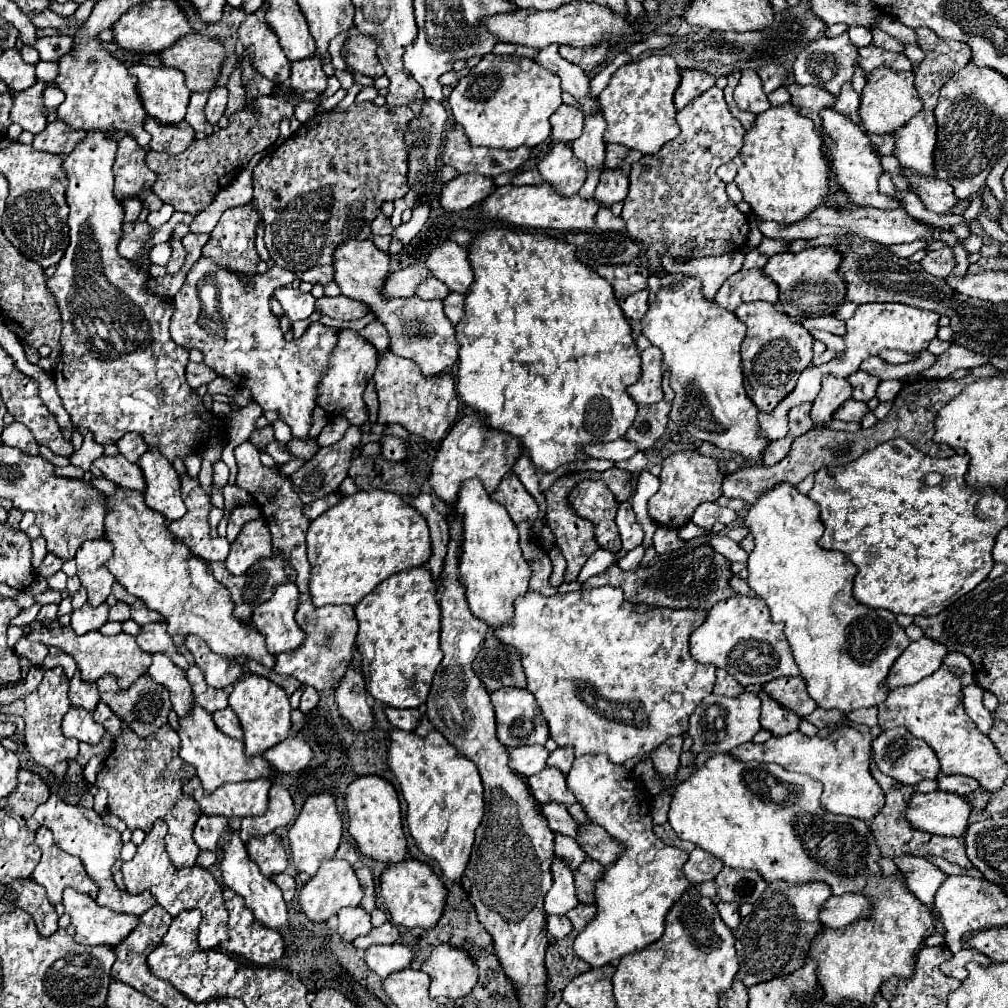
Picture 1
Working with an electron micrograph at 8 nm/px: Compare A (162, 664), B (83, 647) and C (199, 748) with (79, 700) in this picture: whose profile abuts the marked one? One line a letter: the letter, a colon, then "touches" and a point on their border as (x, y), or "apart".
A: apart
B: touches (83, 680)
C: apart

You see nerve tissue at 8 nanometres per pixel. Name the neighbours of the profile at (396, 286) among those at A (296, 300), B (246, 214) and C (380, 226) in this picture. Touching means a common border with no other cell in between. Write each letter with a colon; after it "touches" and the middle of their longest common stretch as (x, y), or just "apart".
A: apart
B: apart
C: apart

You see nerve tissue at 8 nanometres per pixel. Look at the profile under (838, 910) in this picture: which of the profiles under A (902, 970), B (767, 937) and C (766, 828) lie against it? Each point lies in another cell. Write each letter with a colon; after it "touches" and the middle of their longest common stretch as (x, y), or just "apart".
A: touches (852, 921)
B: touches (821, 910)
C: touches (847, 893)

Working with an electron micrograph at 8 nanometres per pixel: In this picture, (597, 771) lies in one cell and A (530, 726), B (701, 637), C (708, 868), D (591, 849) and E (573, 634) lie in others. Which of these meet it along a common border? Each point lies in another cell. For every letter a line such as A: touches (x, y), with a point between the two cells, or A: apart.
A: apart
B: apart
C: touches (683, 870)
D: touches (612, 838)
E: touches (600, 753)

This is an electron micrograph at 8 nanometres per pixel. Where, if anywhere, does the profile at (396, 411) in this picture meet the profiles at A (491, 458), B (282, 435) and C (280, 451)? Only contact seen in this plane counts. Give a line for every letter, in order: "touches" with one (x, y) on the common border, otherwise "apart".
A: touches (451, 428)
B: apart
C: apart

